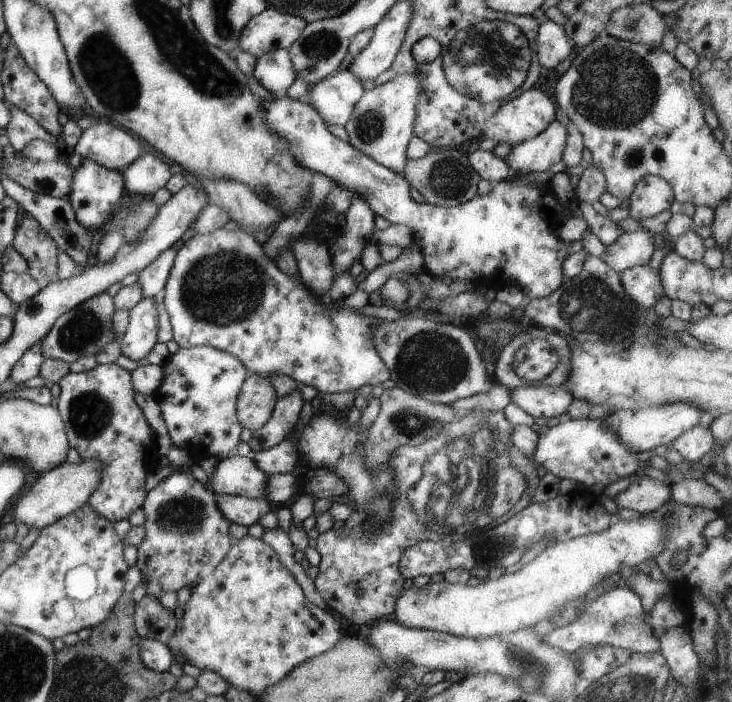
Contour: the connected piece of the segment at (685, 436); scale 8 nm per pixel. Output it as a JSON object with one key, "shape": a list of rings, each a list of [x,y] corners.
{"shape":[[[698,425],[678,436],[672,442],[672,446],[684,458],[684,462],[693,464],[700,462],[703,456],[713,449],[715,439],[710,427]]]}

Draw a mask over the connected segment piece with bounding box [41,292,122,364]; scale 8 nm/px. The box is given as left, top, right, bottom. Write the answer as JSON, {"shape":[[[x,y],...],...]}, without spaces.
{"shape":[[[107,292],[71,308],[56,320],[42,340],[42,354],[46,359],[60,359],[70,364],[82,358],[93,360],[93,356],[103,350],[108,343],[115,340],[120,341],[122,335],[115,334],[111,321],[115,310],[113,298]]]}

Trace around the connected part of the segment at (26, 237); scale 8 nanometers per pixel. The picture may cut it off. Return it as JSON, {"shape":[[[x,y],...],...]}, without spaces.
{"shape":[[[28,214],[16,232],[12,246],[26,259],[29,274],[42,286],[57,280],[57,255],[60,253],[54,239]]]}

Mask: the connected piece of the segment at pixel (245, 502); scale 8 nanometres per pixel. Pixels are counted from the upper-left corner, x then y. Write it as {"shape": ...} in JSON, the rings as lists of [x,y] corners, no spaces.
{"shape":[[[217,494],[217,505],[220,512],[229,520],[249,527],[258,523],[261,516],[276,508],[265,498],[248,498],[238,495]]]}

